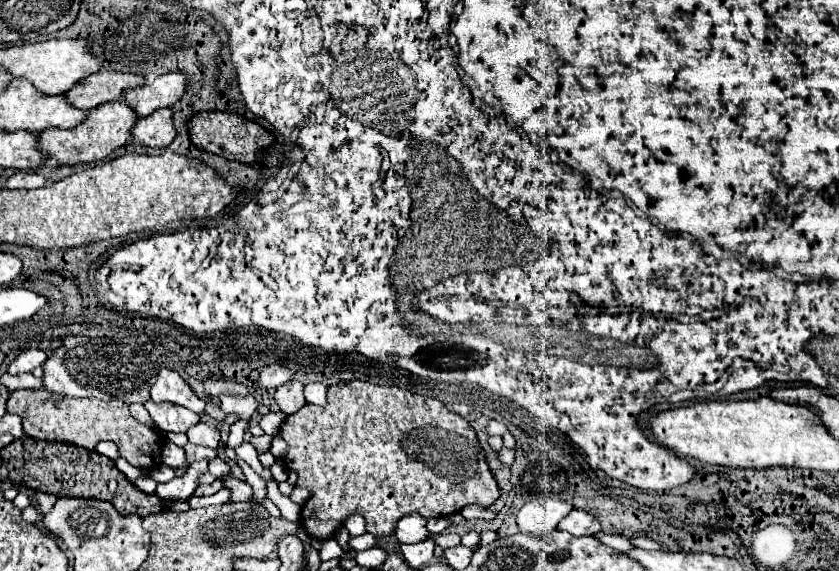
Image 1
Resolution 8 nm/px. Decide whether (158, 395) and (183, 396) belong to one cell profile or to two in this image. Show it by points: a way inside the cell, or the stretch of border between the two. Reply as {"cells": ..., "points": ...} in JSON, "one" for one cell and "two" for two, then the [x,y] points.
{"cells":"one","points":[[171,395]]}

